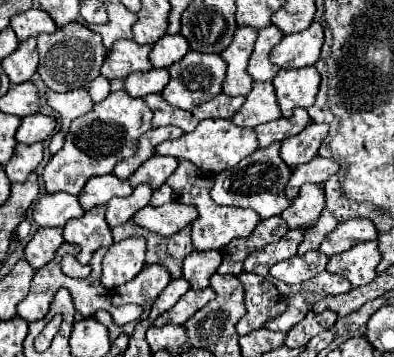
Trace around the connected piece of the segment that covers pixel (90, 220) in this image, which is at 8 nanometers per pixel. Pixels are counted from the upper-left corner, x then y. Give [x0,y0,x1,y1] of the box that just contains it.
[63,205,113,265]

